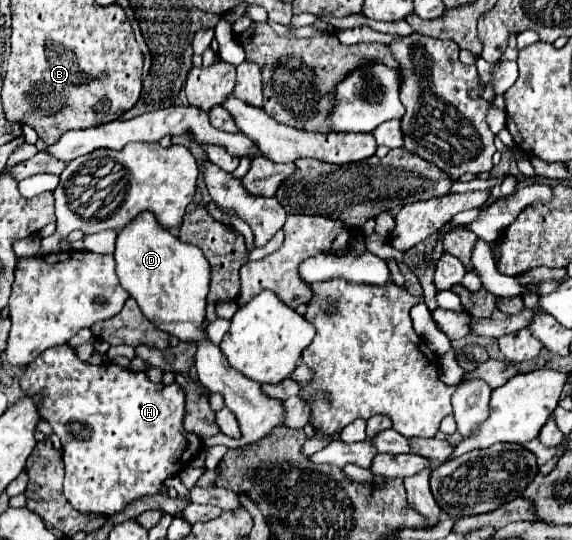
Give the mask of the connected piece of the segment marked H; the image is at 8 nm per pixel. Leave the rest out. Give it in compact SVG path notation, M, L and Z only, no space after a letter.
M61 344L45 350L25 368L21 388L25 394L43 396L41 416L51 424L63 444L65 498L79 512L93 512L101 516L119 512L127 502L159 492L165 478L177 476L181 468L199 452L201 438L197 434L187 434L183 428L185 392L177 382L169 386L163 382L155 384L145 372L133 372L113 362L93 366L79 360L73 346Z

